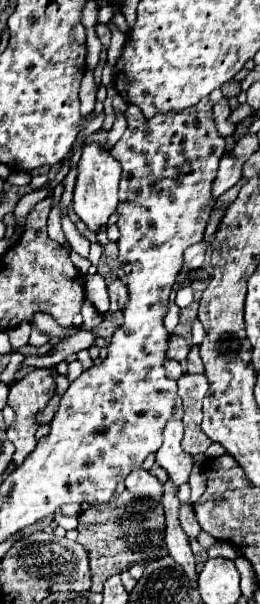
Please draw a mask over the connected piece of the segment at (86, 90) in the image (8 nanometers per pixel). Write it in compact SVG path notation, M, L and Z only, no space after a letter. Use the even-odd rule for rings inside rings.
M86 71L84 79L82 79L82 87L80 87L80 101L82 101L82 115L88 115L94 105L96 105L96 83L94 83L94 75L90 71Z

